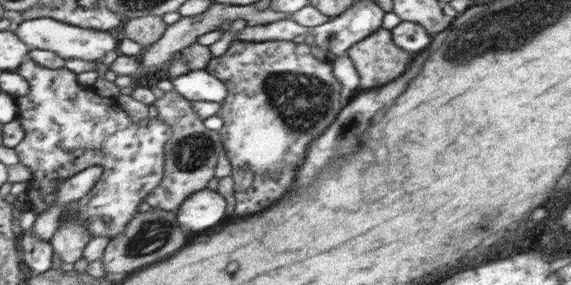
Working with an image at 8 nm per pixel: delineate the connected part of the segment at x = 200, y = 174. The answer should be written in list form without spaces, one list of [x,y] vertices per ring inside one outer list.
[[[163,92],[160,98],[155,98],[151,105],[157,111],[157,119],[171,127],[171,138],[163,146],[163,180],[159,183],[159,190],[150,192],[146,202],[153,209],[167,211],[176,210],[187,196],[205,188],[205,184],[213,178],[213,170],[217,158],[223,154],[222,137],[219,131],[207,130],[197,118],[191,101],[183,98],[179,93]]]

